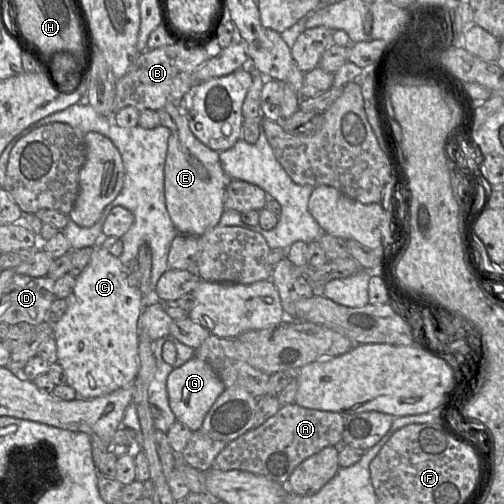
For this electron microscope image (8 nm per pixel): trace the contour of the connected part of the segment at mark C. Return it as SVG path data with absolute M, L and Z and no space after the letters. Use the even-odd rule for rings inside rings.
M101 240L93 246L89 264L65 299L67 311L55 323L53 337L57 363L64 369L66 384L76 391L77 398L107 395L133 383L139 371L138 320L144 297L129 284L128 267L102 247Z

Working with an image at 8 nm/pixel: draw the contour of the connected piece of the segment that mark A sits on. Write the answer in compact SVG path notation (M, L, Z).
M287 404L260 426L230 441L215 458L212 469L243 470L285 486L294 469L305 459L325 447L342 444L343 426L344 417L337 412Z

